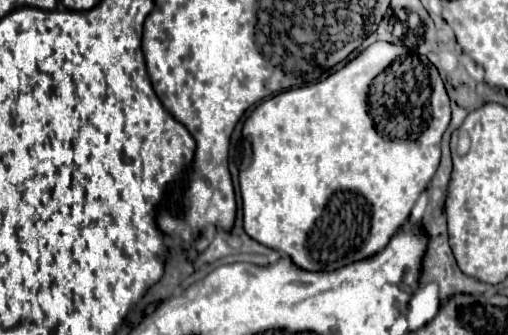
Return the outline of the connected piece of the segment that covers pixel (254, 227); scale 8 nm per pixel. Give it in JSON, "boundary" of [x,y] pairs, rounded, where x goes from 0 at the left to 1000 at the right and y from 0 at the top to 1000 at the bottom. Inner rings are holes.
{"boundary":[[[738,122],[734,134],[715,146],[695,182],[687,182],[679,200],[663,206],[659,218],[652,218],[648,230],[640,230],[624,248],[608,248],[608,254],[585,260],[585,266],[565,266],[549,284],[537,284],[537,290],[514,301],[478,373],[478,403],[490,409],[498,427],[498,445],[478,445],[478,478],[474,504],[470,504],[470,558],[474,558],[474,594],[478,594],[478,678],[482,678],[486,701],[533,743],[557,749],[561,761],[569,761],[577,773],[577,785],[585,797],[604,803],[604,809],[656,809],[675,791],[687,791],[687,785],[699,785],[699,779],[711,779],[711,773],[722,773],[722,767],[746,755],[766,725],[770,701],[805,654],[805,636],[809,636],[821,588],[844,552],[844,540],[864,493],[868,403],[876,397],[884,355],[888,355],[884,290],[872,260],[872,242],[860,236],[856,194],[844,188],[844,176],[837,164],[825,164],[821,152],[809,152],[809,146],[797,146],[797,140],[762,128],[762,122]]]}

